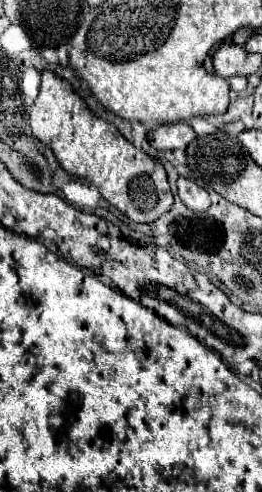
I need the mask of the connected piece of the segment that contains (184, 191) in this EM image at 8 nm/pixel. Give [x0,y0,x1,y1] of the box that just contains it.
[178,177,210,211]

